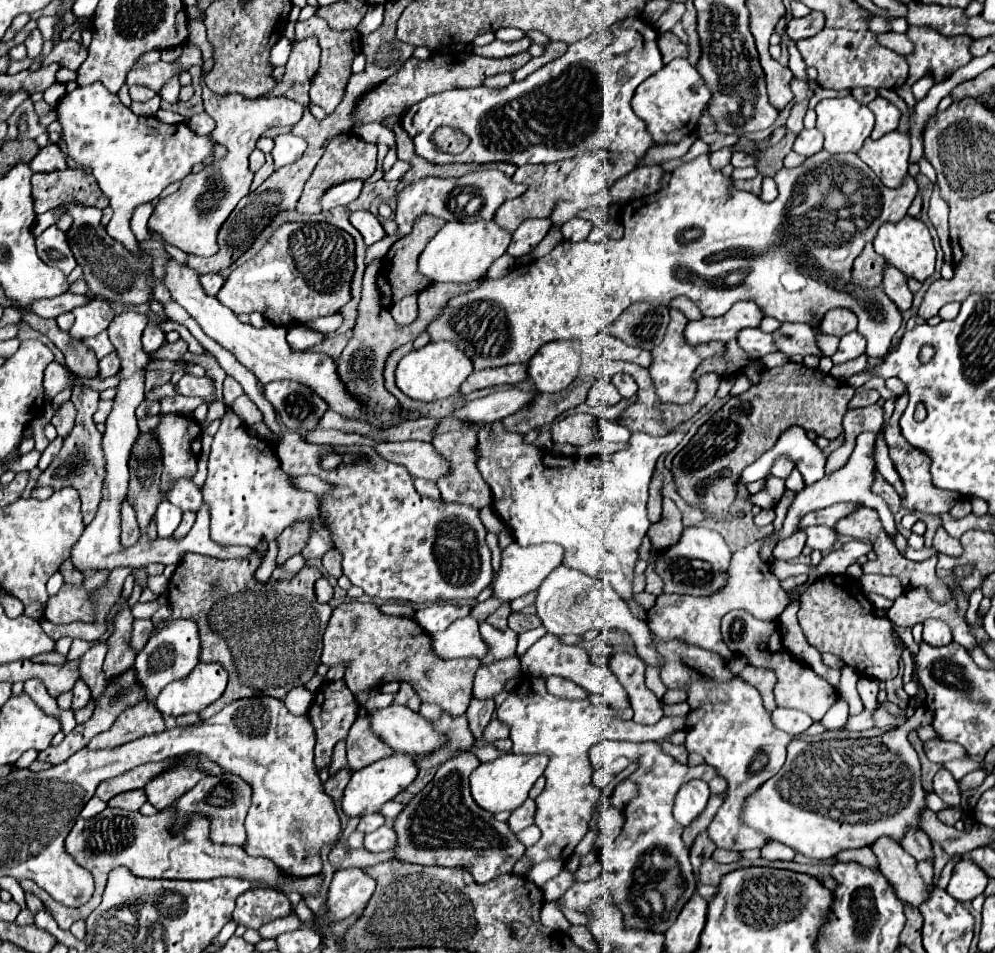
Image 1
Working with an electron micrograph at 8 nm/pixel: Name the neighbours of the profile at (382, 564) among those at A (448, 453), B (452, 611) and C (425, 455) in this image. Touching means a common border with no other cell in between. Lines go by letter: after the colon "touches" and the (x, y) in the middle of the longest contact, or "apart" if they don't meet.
A: touches (460, 503)
B: touches (443, 602)
C: touches (394, 462)

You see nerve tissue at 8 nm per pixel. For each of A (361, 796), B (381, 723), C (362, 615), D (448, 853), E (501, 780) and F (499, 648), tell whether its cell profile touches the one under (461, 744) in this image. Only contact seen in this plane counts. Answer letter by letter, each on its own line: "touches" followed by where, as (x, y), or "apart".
A: touches (415, 764)
B: touches (435, 730)
C: touches (443, 710)
D: touches (451, 757)
E: apart
F: apart

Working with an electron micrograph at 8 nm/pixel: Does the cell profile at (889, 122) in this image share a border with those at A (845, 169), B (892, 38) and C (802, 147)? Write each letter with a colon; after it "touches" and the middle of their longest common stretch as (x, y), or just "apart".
A: apart
B: apart
C: apart

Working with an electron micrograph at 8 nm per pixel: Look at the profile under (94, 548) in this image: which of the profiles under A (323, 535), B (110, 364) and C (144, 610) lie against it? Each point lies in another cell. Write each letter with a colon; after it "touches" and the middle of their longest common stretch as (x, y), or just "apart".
A: touches (218, 542)
B: touches (119, 362)
C: apart

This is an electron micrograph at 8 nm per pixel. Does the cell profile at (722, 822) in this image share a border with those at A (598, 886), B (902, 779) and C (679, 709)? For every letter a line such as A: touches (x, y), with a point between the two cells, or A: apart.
A: touches (718, 774)
B: touches (755, 790)
C: touches (689, 708)

